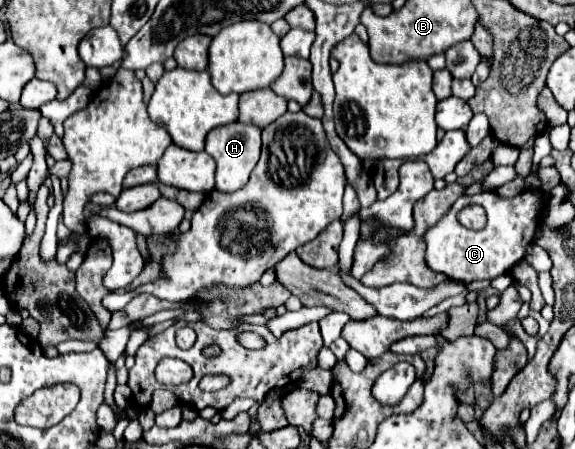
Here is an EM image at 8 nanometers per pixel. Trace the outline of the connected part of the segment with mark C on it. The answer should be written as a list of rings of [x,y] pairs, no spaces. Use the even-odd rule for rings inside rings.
[[[494,191],[460,197],[450,209],[450,213],[444,217],[444,221],[440,221],[440,225],[434,225],[434,229],[428,229],[426,233],[428,267],[446,273],[450,279],[466,281],[466,283],[504,275],[524,257],[526,245],[532,243],[534,231],[540,223],[540,213],[544,209],[542,201],[544,195],[540,191],[524,191],[522,195],[516,195],[512,199],[502,199]],[[472,203],[482,205],[488,215],[488,223],[480,231],[466,229],[456,217],[462,211],[462,207]]]

